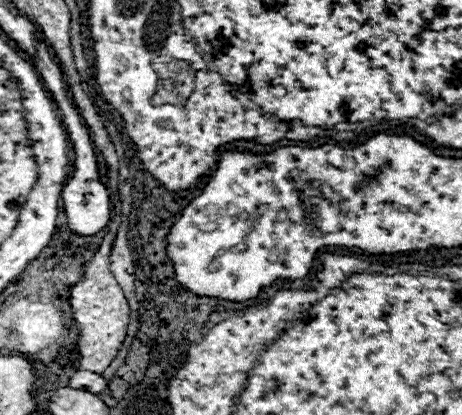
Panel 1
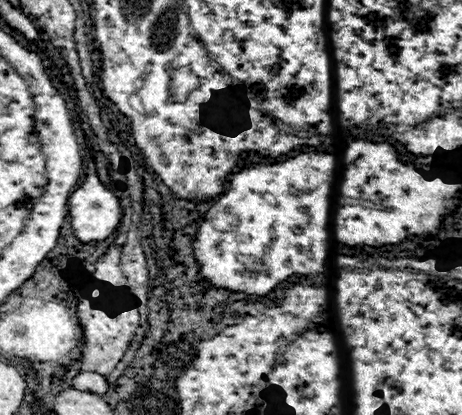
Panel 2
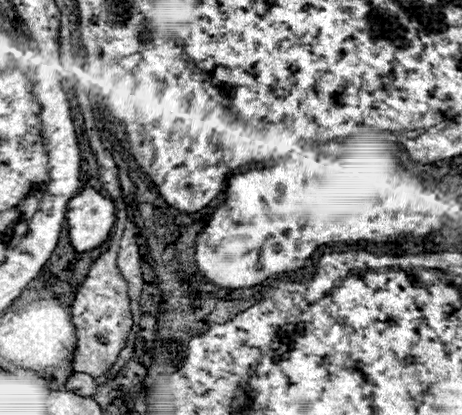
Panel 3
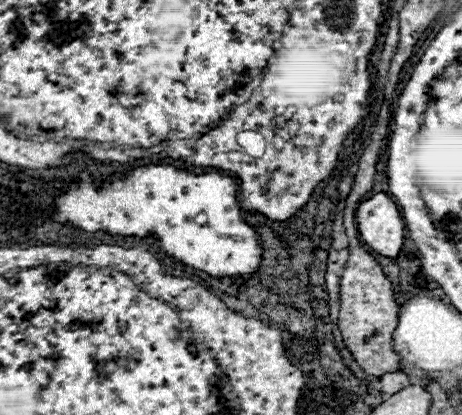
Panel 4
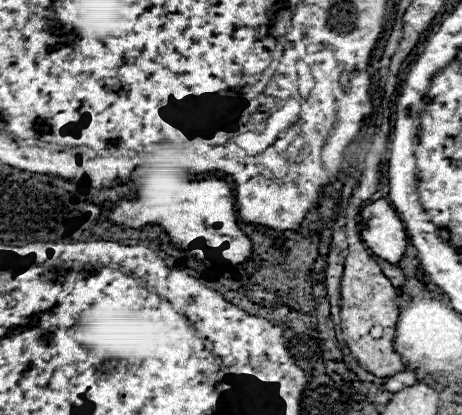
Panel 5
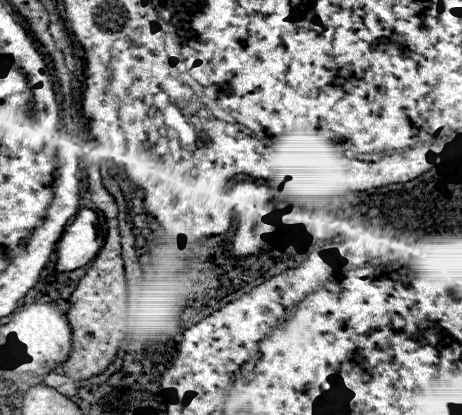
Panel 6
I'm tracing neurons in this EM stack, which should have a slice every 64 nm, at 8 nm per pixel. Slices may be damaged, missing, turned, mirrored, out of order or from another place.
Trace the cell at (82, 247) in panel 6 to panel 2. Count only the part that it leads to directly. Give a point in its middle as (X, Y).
(94, 210)

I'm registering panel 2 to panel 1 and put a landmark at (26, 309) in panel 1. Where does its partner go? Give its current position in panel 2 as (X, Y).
(33, 309)

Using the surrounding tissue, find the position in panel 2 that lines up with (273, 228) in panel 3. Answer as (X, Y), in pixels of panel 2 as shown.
(283, 227)

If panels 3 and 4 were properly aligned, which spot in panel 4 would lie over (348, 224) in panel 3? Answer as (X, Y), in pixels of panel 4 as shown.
(120, 223)

